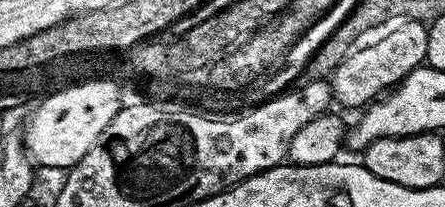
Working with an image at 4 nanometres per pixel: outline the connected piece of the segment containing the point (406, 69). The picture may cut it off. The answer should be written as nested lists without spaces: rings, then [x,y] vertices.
[[[407,17],[384,22],[380,27],[357,37],[336,71],[330,74],[328,84],[333,100],[350,109],[357,105],[369,106],[375,98],[385,94],[391,87],[403,81],[413,69],[423,64],[427,51],[428,28],[423,22]]]

